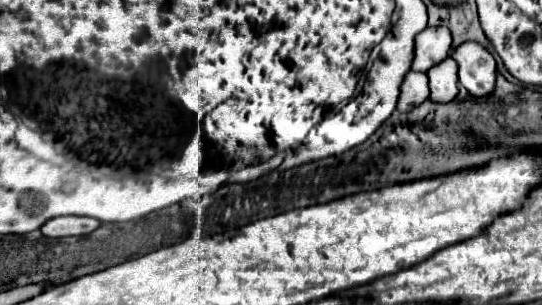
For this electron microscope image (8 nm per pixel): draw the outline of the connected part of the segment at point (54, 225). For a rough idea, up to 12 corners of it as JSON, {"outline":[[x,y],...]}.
{"outline":[[56,217],[42,225],[46,237],[90,235],[94,217]]}

